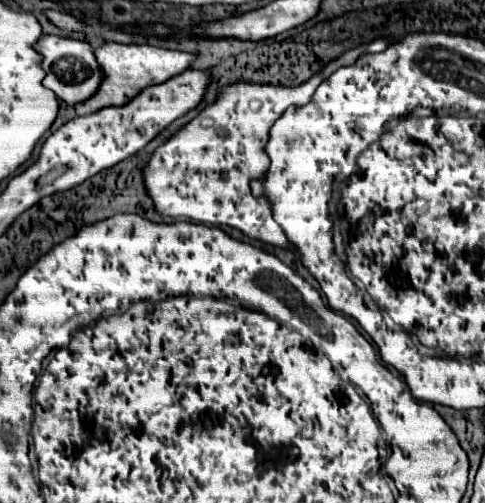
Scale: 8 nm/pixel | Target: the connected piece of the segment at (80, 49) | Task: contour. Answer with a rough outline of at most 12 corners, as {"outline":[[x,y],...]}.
{"outline":[[42,35],[44,85],[68,105],[98,89],[92,47]]}

